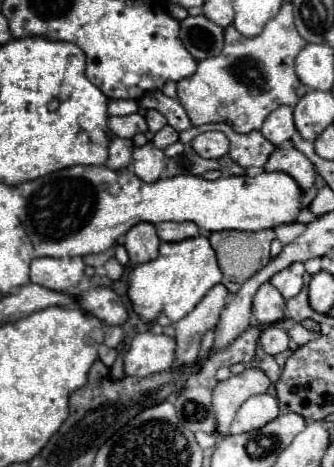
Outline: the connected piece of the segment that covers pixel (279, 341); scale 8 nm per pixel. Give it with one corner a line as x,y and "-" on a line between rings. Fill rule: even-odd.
268,326
268,328
264,328
262,334
260,334
260,346
262,346
268,354
272,354
272,356
284,352
284,350
288,348
288,344
290,344
290,336
288,336
288,332
282,330
282,328

